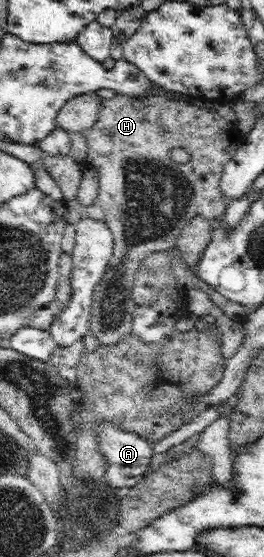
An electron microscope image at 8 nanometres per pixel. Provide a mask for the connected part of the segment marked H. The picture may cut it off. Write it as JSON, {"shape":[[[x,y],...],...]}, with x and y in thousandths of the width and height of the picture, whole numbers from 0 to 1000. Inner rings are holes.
{"shape":[[[432,171],[417,178],[386,178],[379,183],[379,201],[371,201],[371,215],[352,226],[322,237],[326,257],[333,257],[333,287],[348,293],[348,300],[371,307],[371,352],[360,355],[360,366],[386,375],[398,384],[398,402],[424,415],[428,422],[428,460],[417,472],[402,478],[402,485],[383,497],[379,508],[364,513],[352,526],[352,540],[345,549],[345,583],[337,589],[337,600],[360,603],[371,609],[371,616],[383,619],[413,621],[447,616],[477,601],[504,596],[504,571],[508,558],[519,546],[500,530],[500,517],[508,517],[508,503],[523,496],[530,485],[527,478],[568,456],[595,451],[636,451],[659,447],[670,442],[674,427],[689,413],[731,395],[742,388],[773,390],[780,397],[803,399],[818,391],[845,390],[845,384],[860,377],[860,366],[867,364],[848,352],[837,339],[837,312],[845,311],[852,294],[867,287],[883,287],[883,280],[902,266],[920,262],[924,241],[902,228],[879,219],[856,217],[822,197],[761,197],[735,187],[716,183],[674,183],[674,180],[644,180],[636,176],[580,176],[576,172],[530,172],[500,174],[477,171]],[[655,266],[697,266],[720,276],[720,285],[708,293],[674,293],[652,289],[644,284],[644,273]]]}

